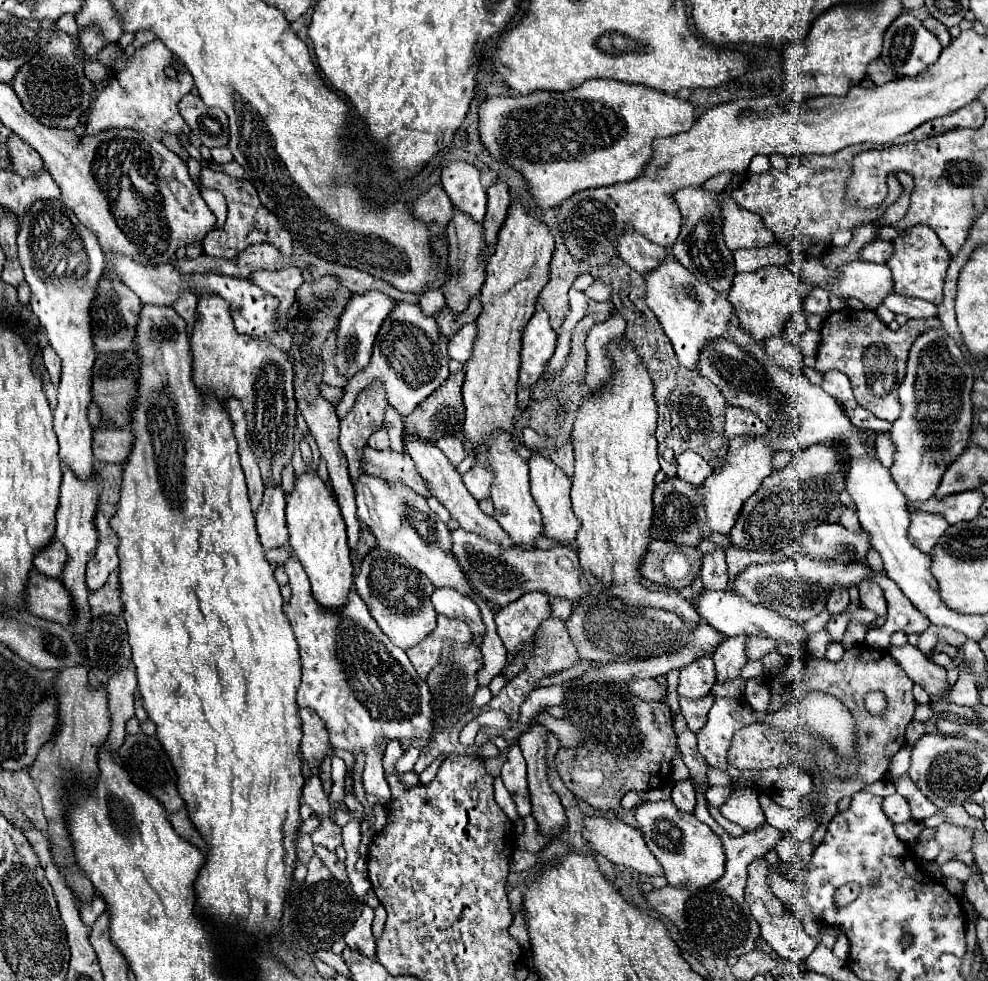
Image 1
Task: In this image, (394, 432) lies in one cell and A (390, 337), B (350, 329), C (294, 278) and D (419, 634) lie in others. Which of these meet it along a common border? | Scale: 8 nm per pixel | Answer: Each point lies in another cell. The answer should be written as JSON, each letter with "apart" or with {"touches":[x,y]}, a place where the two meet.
{"A":{"touches":[395,410]},"B":"apart","C":"apart","D":"apart"}

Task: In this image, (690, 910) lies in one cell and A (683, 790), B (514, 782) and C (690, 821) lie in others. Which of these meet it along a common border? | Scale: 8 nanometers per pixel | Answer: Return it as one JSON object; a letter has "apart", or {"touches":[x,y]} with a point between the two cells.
{"A":{"touches":[695,798]},"B":"apart","C":{"touches":[724,854]}}

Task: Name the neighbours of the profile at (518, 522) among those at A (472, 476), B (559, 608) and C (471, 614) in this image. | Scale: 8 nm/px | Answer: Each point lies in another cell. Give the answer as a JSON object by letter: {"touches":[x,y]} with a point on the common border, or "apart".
{"A":{"touches":[492,479]},"B":"apart","C":"apart"}

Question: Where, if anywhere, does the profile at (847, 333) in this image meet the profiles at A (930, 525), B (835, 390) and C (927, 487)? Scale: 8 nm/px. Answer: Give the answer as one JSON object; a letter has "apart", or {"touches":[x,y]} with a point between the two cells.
{"A":"apart","B":{"touches":[849,381]},"C":{"touches":[906,370]}}

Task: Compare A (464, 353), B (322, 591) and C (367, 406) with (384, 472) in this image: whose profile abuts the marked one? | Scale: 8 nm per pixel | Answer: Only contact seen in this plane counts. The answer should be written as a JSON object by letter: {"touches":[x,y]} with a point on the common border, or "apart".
{"A":"apart","B":"apart","C":{"touches":[360,459]}}

